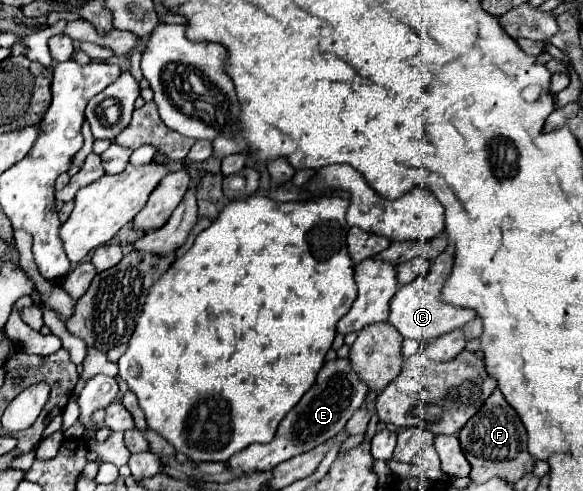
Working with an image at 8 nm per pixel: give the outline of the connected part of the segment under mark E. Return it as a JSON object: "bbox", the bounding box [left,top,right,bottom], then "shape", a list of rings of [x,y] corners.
{"bbox":[226,358,368,474],"shape":[[[348,358],[344,360],[330,360],[318,372],[314,386],[302,396],[302,400],[284,416],[278,426],[276,436],[268,444],[252,444],[246,450],[234,454],[226,464],[234,474],[252,474],[252,472],[266,472],[278,466],[284,460],[290,460],[306,450],[314,450],[316,446],[324,444],[326,440],[334,438],[352,414],[362,406],[368,388],[358,380],[358,374],[350,368]]]}

